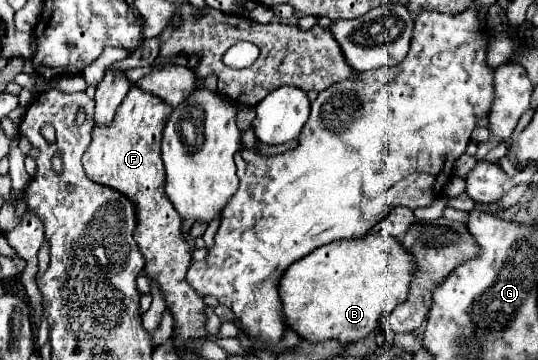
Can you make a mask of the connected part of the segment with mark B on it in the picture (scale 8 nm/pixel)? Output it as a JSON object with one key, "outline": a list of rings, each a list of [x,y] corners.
{"outline":[[[368,231],[364,237],[358,239],[332,241],[324,247],[318,247],[308,257],[296,261],[296,265],[292,265],[292,269],[288,269],[288,273],[284,275],[284,281],[280,281],[280,297],[284,305],[286,325],[298,331],[302,337],[308,337],[310,341],[338,339],[342,343],[356,343],[376,329],[382,315],[392,313],[396,305],[406,301],[416,271],[416,259],[392,235]]]}

